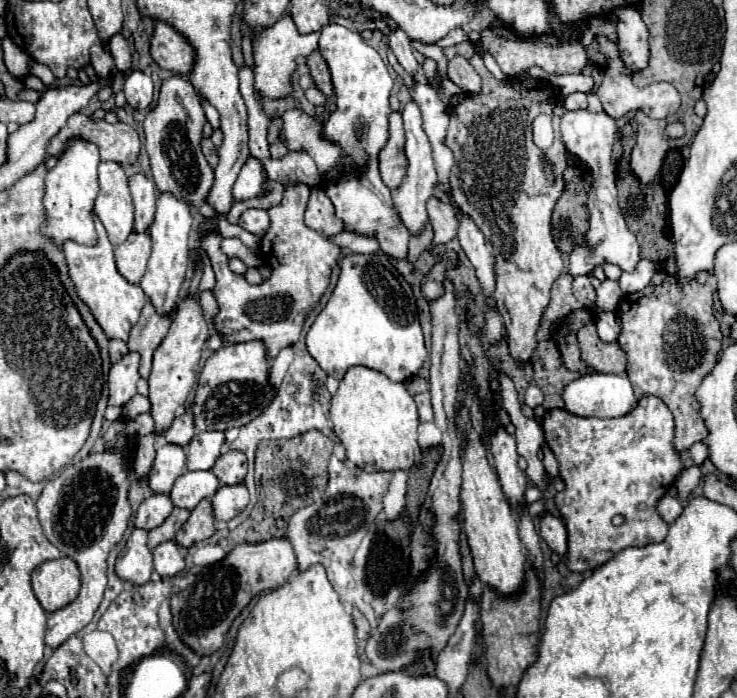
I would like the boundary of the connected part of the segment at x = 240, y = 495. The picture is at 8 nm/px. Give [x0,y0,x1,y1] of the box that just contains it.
[211,484,249,522]

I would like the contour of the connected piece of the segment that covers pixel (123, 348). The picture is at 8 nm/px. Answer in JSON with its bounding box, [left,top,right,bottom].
[109,340,129,364]

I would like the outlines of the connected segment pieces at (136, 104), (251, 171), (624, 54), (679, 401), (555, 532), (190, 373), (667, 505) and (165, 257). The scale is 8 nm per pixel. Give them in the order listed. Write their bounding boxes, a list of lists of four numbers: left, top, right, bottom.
[[123,72,153,110],[233,156,267,202],[617,6,649,72],[617,272,721,452],[539,514,569,556],[149,294,209,434],[657,494,683,524],[139,194,191,316]]

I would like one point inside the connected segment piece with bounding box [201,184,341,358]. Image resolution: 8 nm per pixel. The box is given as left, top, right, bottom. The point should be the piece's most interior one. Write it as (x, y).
(301, 260)

